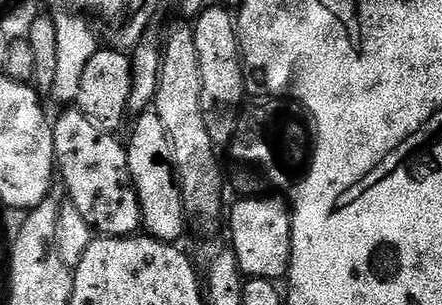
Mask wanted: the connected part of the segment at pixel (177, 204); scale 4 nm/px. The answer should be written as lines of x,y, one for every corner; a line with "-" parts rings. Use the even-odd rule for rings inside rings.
154,111
140,113
134,118
131,142
126,142
127,162
131,172
131,182
135,185
135,194
139,196
139,206
143,216
142,228
146,236
157,241
182,242
183,232
189,226
187,211
183,207
183,196
179,183
175,180
175,171
171,164
169,135
165,123

